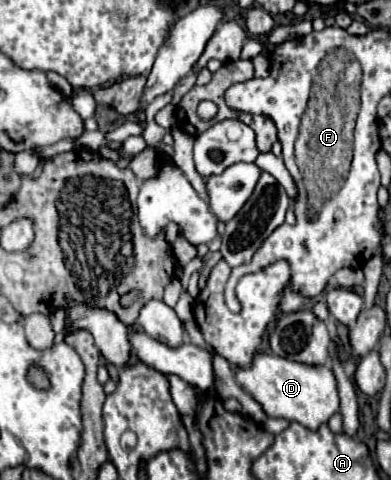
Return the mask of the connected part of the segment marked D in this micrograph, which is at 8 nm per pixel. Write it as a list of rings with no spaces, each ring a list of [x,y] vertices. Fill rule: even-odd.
[[[256,353],[250,367],[236,369],[236,381],[242,385],[244,391],[252,395],[254,401],[262,405],[268,417],[296,421],[308,429],[318,429],[340,409],[336,377],[326,365],[310,367],[304,363],[282,359],[278,355]]]

